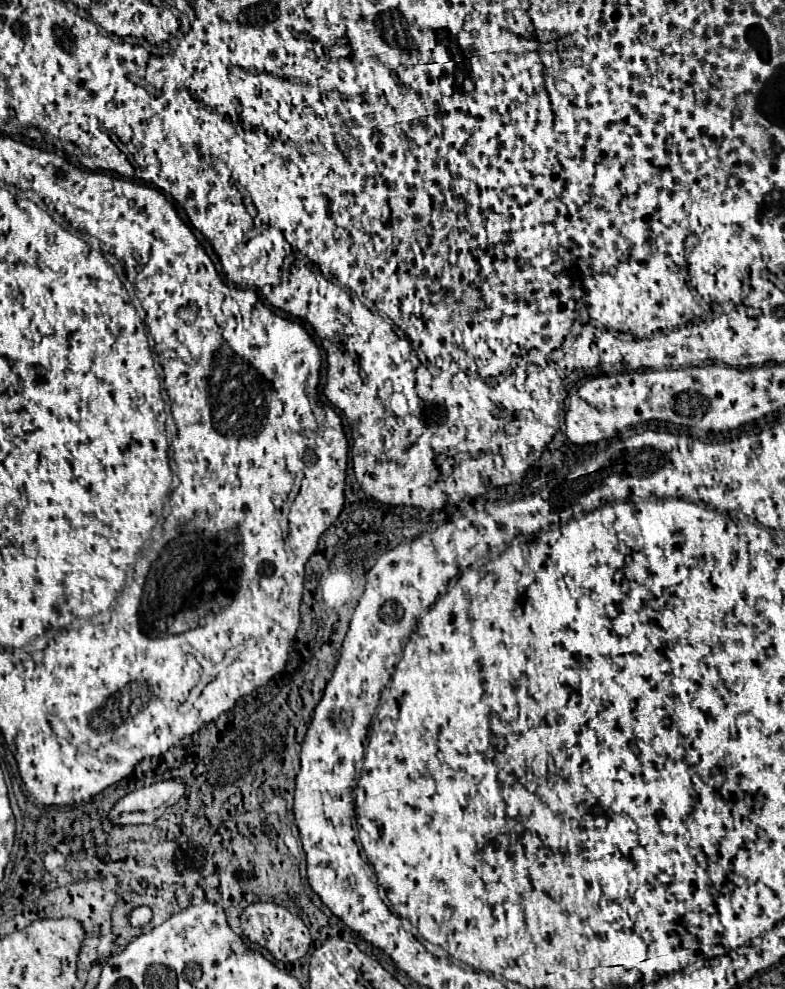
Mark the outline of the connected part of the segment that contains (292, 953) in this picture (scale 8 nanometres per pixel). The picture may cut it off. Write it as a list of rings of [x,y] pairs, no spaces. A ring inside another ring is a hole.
[[[275,902],[249,904],[241,914],[241,928],[251,942],[265,946],[281,962],[295,962],[307,954],[307,926],[299,916],[291,914],[289,910],[285,910]]]

